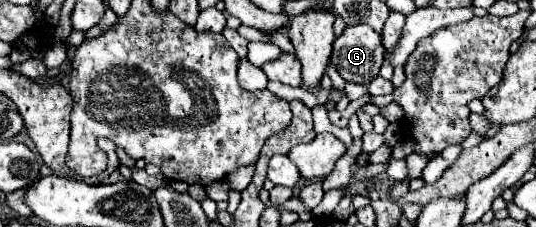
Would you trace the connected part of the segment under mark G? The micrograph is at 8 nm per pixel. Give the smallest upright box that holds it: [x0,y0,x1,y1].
[331,25,385,85]

